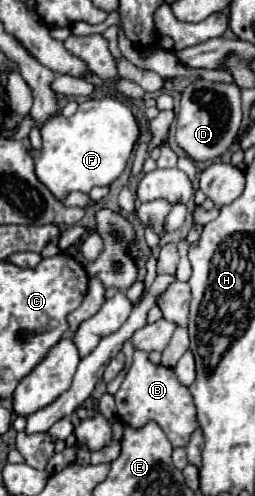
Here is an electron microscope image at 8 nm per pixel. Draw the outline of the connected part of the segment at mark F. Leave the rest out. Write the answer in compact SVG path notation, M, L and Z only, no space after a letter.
M116 98L86 100L74 116L56 116L44 124L42 150L32 150L36 176L56 198L74 190L88 194L94 186L112 184L124 172L138 136L138 122L124 102Z

